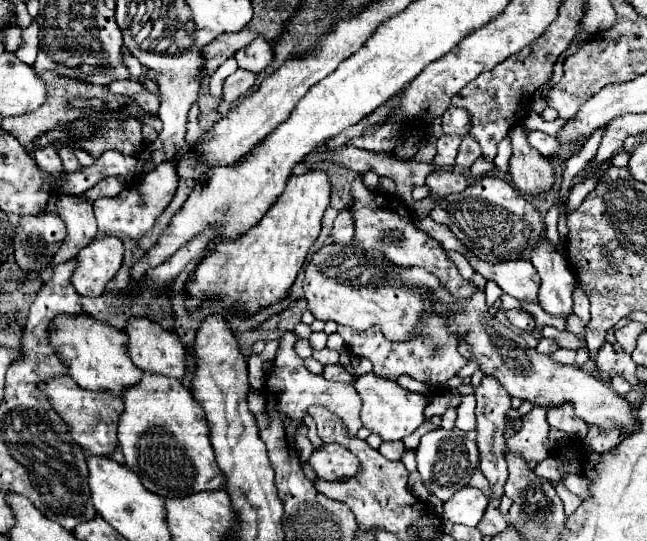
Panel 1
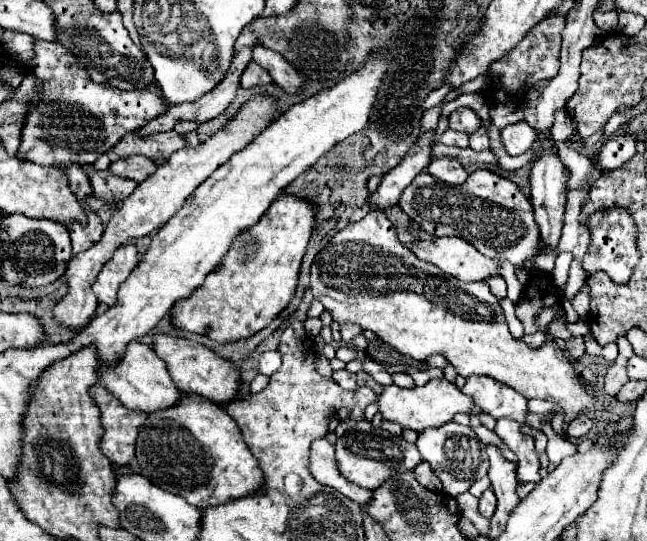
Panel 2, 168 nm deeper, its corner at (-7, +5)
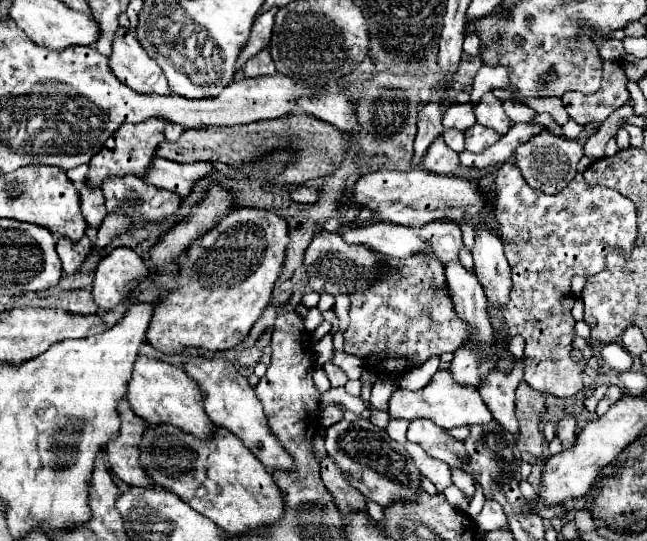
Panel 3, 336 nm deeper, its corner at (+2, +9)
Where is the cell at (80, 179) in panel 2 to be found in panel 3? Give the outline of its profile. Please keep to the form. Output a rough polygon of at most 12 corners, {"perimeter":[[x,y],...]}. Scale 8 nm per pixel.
{"perimeter":[[90,185],[80,189],[84,219],[100,227],[106,217],[104,195]]}

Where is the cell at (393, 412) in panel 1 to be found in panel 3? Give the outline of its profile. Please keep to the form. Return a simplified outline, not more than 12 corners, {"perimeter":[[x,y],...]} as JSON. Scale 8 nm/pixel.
{"perimeter":[[438,371],[420,391],[396,389],[388,415],[444,429],[492,421],[478,389]]}

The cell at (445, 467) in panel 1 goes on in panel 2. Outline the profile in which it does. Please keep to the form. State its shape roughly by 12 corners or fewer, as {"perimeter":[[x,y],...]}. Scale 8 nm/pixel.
{"perimeter":[[459,423],[415,441],[445,493],[457,497],[487,475],[485,445]]}

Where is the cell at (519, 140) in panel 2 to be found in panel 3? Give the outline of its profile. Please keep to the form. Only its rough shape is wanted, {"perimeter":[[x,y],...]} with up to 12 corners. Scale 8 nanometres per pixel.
{"perimeter":[[492,91],[480,99],[474,113],[480,125],[506,135],[510,119]]}

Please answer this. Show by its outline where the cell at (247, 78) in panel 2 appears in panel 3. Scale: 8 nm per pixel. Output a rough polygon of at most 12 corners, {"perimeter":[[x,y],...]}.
{"perimeter":[[264,49],[244,65],[244,77],[272,75],[274,63]]}

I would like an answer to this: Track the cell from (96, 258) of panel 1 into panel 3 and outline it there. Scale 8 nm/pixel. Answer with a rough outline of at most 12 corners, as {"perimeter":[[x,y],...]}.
{"perimeter":[[116,247],[96,267],[92,295],[112,311],[130,281],[148,269],[130,247]]}

